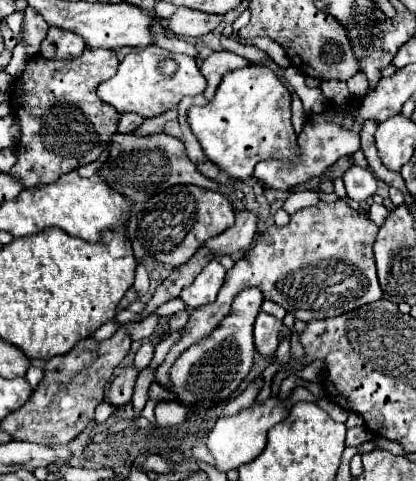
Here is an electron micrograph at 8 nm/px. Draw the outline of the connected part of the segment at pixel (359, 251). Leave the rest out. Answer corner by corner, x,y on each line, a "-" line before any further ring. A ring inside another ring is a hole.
345,200
333,204
317,202
315,206
303,208
291,216
291,222
283,228
267,226
259,236
255,246
227,270
225,286
221,288
213,304
205,304
191,312
189,324
181,340
171,348
165,362
157,368
157,382
169,388
169,368
171,364
195,342
211,334
217,324
229,314
233,298
249,288
257,286
264,300
277,302
301,322
325,320
365,304
371,304
383,296
373,258
373,242
377,238
379,226
369,220
363,212
353,210

